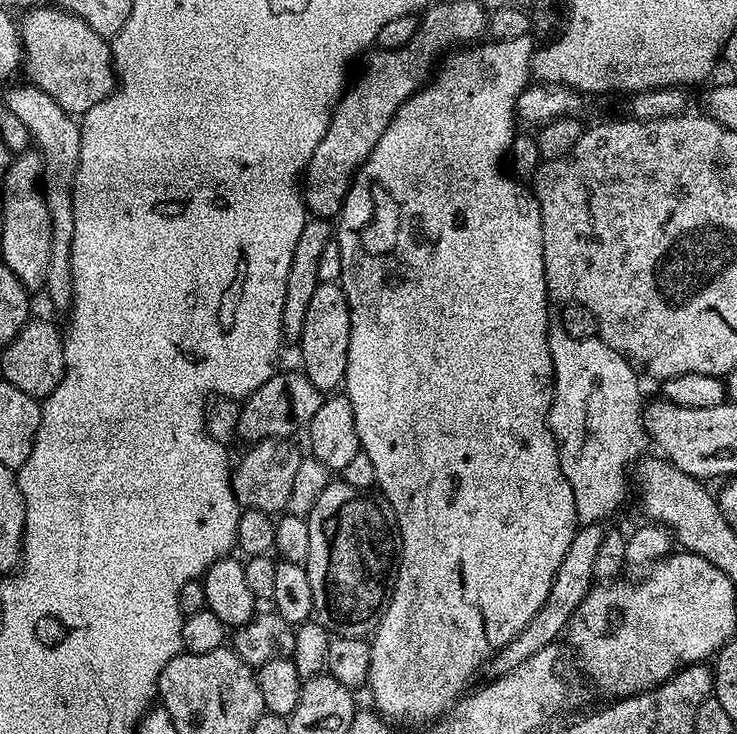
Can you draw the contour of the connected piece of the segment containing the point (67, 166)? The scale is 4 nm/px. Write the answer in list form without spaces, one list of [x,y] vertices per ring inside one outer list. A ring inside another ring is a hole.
[[[31,82],[13,83],[2,96],[4,103],[25,124],[32,135],[32,144],[38,149],[42,161],[42,191],[46,210],[50,214],[50,266],[46,270],[43,291],[61,314],[72,307],[74,282],[72,281],[72,243],[74,242],[74,178],[78,158],[82,154],[82,134],[77,117],[62,110],[46,90]]]

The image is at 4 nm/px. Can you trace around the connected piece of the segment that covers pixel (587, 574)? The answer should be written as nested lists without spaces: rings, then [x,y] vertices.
[[[585,524],[577,527],[574,538],[570,542],[570,550],[566,550],[566,558],[562,558],[562,566],[558,566],[558,574],[550,586],[550,594],[546,594],[546,602],[542,602],[542,610],[505,648],[501,648],[490,661],[493,677],[510,674],[510,670],[526,662],[526,658],[538,654],[546,646],[557,643],[565,635],[566,629],[572,623],[578,606],[586,598],[586,594],[594,587],[594,557],[598,555],[598,548],[602,546],[606,532],[599,524]]]

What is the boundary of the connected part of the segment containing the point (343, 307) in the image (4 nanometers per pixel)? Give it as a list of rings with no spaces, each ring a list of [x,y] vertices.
[[[339,283],[321,284],[311,295],[306,309],[305,325],[298,341],[302,371],[322,394],[332,394],[343,385],[350,346],[350,306]]]

